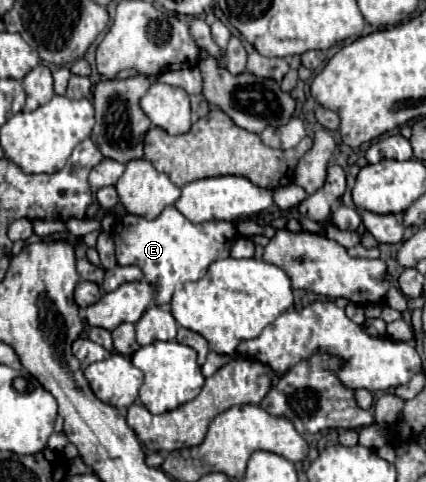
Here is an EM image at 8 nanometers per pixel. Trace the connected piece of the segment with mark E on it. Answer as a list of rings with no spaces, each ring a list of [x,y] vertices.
[[[166,207],[152,221],[138,215],[126,215],[120,219],[112,235],[118,265],[140,267],[144,279],[158,287],[158,299],[156,299],[158,303],[168,303],[174,289],[204,277],[208,265],[218,261],[220,255],[222,259],[226,259],[230,255],[230,247],[236,237],[238,233],[232,223],[222,221],[192,223],[176,207]]]

